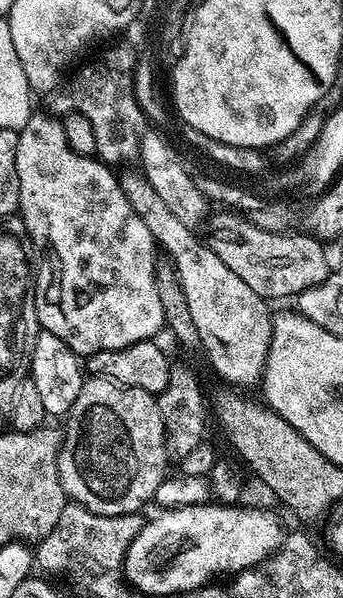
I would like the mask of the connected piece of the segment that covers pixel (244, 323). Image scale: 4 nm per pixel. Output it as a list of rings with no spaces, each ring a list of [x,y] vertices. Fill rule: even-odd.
[[[142,170],[127,171],[124,175],[120,174],[118,180],[121,185],[121,193],[125,193],[125,201],[129,201],[129,205],[133,205],[133,213],[137,213],[137,217],[141,217],[141,221],[145,221],[145,226],[149,228],[149,233],[153,233],[156,244],[162,250],[164,247],[168,251],[164,252],[176,267],[181,287],[185,289],[185,299],[189,301],[189,314],[193,317],[193,325],[197,325],[199,347],[202,350],[207,350],[207,359],[211,362],[212,367],[229,382],[226,384],[258,384],[271,344],[273,311],[267,308],[270,307],[268,300],[253,293],[253,289],[249,289],[249,285],[245,285],[245,281],[241,281],[241,277],[237,277],[237,273],[233,273],[233,269],[229,269],[229,265],[225,265],[225,261],[221,261],[221,257],[217,257],[217,253],[213,253],[213,249],[209,249],[200,236],[198,239],[191,232],[194,230],[188,224],[180,221],[177,213],[173,213],[169,209],[169,205],[165,205],[165,201],[158,195],[157,189],[153,189],[153,185],[149,185],[147,176],[143,174]]]

